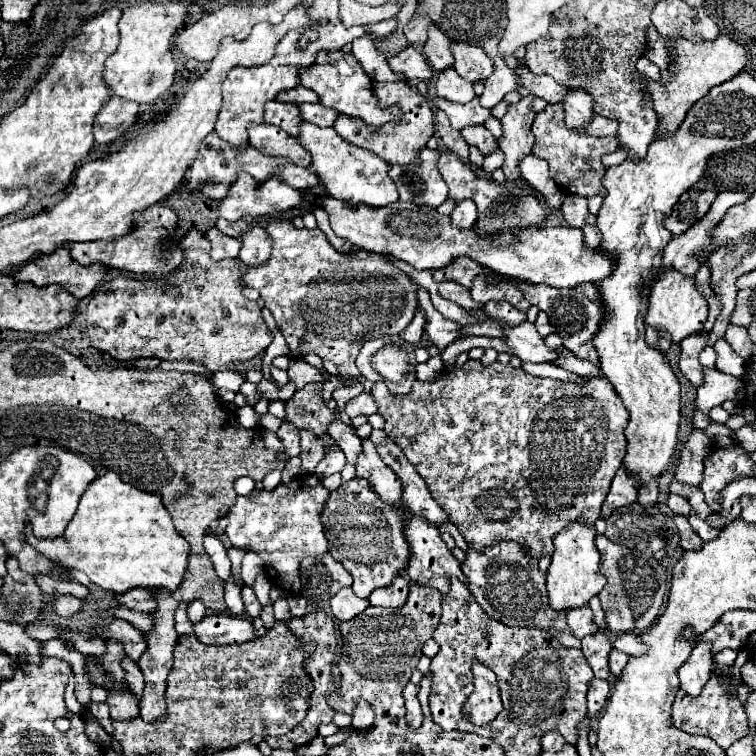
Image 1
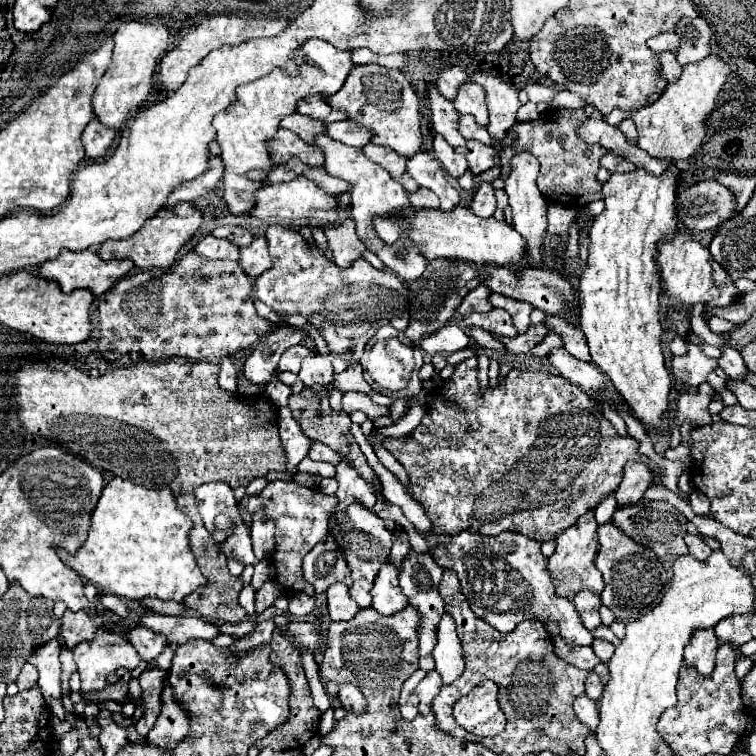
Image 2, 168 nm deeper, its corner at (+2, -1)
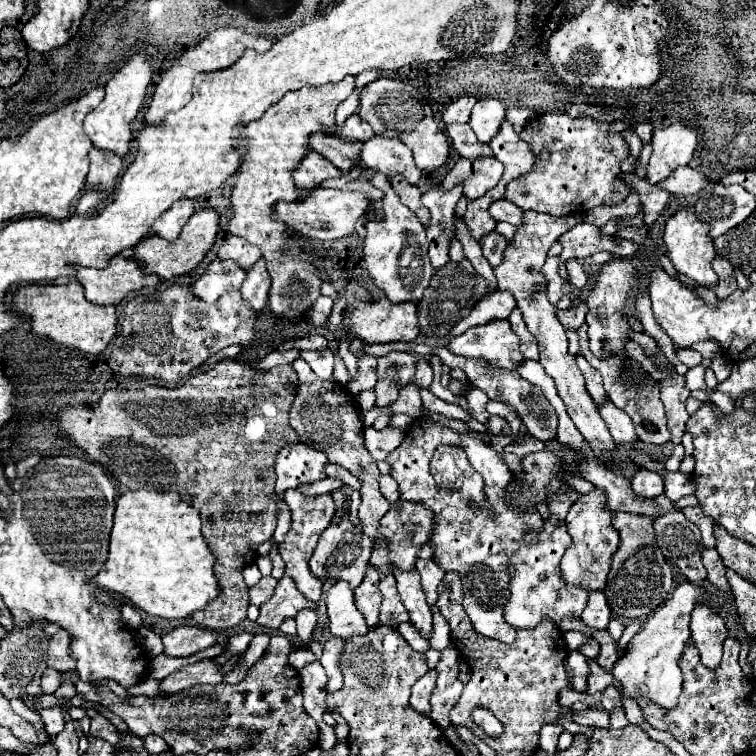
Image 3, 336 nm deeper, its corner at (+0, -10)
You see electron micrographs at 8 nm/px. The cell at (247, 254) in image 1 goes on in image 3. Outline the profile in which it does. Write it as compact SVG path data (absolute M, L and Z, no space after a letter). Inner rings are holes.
M259 258L255 262L255 268L251 268L251 272L247 272L247 278L241 286L243 298L251 304L251 308L257 314L261 314L261 310L267 306L269 286L271 286L271 278L269 278L269 272L267 272L267 264L265 264L263 258Z

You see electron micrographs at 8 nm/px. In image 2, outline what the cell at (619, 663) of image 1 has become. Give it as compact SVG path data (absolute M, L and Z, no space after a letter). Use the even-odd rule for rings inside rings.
M595 639L591 647L593 647L595 655L597 655L597 657L599 657L603 663L607 663L607 661L611 659L613 651L615 651L615 647L613 647L609 641L603 641L603 639Z

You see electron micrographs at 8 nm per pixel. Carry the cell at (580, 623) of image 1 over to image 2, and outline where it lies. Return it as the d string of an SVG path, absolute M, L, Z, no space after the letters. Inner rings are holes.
M579 591L573 599L577 613L581 615L581 621L585 623L585 627L591 631L595 627L601 625L599 619L599 607L601 607L601 599L597 593L593 591Z

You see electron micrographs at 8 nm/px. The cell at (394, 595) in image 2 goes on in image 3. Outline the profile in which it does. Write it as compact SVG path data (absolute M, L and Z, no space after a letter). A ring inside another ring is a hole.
M393 574L383 576L379 588L381 588L381 594L383 594L383 604L381 604L381 614L379 614L381 624L397 628L401 622L407 622L407 608L399 600Z

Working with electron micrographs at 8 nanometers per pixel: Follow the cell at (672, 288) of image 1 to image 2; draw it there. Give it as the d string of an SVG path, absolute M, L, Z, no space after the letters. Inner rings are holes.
M677 231L673 239L661 239L659 241L659 255L657 263L661 267L661 279L665 285L665 291L671 299L677 299L683 307L691 307L699 301L715 301L719 297L719 289L713 283L711 265L709 265L711 253L707 247L703 247L699 241L693 239L691 231Z

